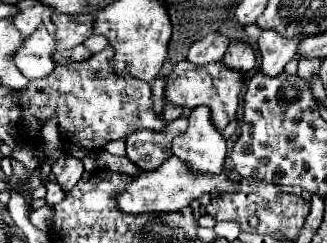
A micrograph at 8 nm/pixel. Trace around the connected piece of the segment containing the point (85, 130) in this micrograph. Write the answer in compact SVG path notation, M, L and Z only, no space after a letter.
M105 47L99 53L93 53L89 59L71 65L57 65L51 75L27 83L25 89L19 89L21 95L21 117L19 125L25 129L23 137L27 141L41 141L41 127L57 115L57 127L61 141L67 145L79 145L87 151L103 149L109 141L125 139L127 135L149 129L165 129L165 119L159 117L151 107L149 83L137 81L131 77L117 77L109 69L113 61L113 49Z

